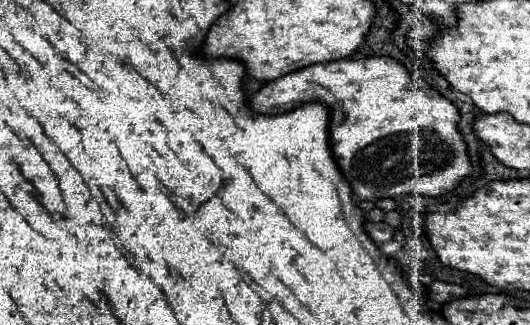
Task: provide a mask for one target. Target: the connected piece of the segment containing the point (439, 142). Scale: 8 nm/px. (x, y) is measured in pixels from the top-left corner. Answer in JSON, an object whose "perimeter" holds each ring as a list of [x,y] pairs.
{"perimeter":[[[368,57],[358,61],[342,59],[322,65],[308,65],[280,79],[268,81],[260,91],[248,97],[248,107],[254,113],[272,115],[290,111],[296,105],[308,101],[316,101],[332,109],[328,127],[332,155],[342,175],[348,179],[354,197],[358,199],[374,201],[402,193],[422,193],[430,197],[440,197],[472,173],[472,165],[466,155],[466,143],[458,133],[458,109],[438,91],[434,91],[434,95],[420,91],[414,85],[414,77],[390,57]]]}

